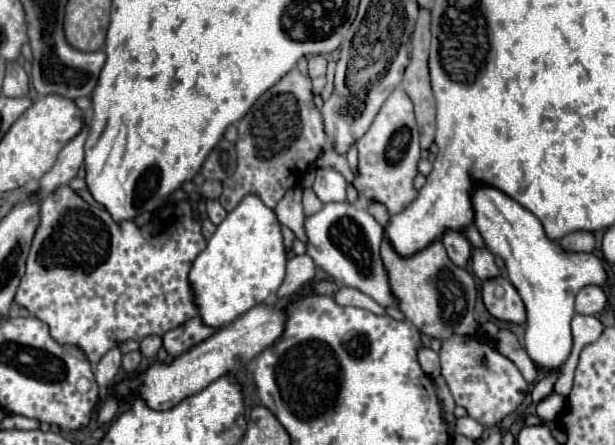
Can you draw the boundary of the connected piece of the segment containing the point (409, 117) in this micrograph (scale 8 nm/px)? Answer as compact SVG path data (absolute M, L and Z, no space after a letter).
M397 87L387 97L369 131L357 141L357 149L359 149L359 175L355 177L353 185L357 187L361 197L373 197L381 201L391 215L401 211L417 197L413 179L417 175L417 161L421 157L419 131L415 123L413 101L401 87Z

